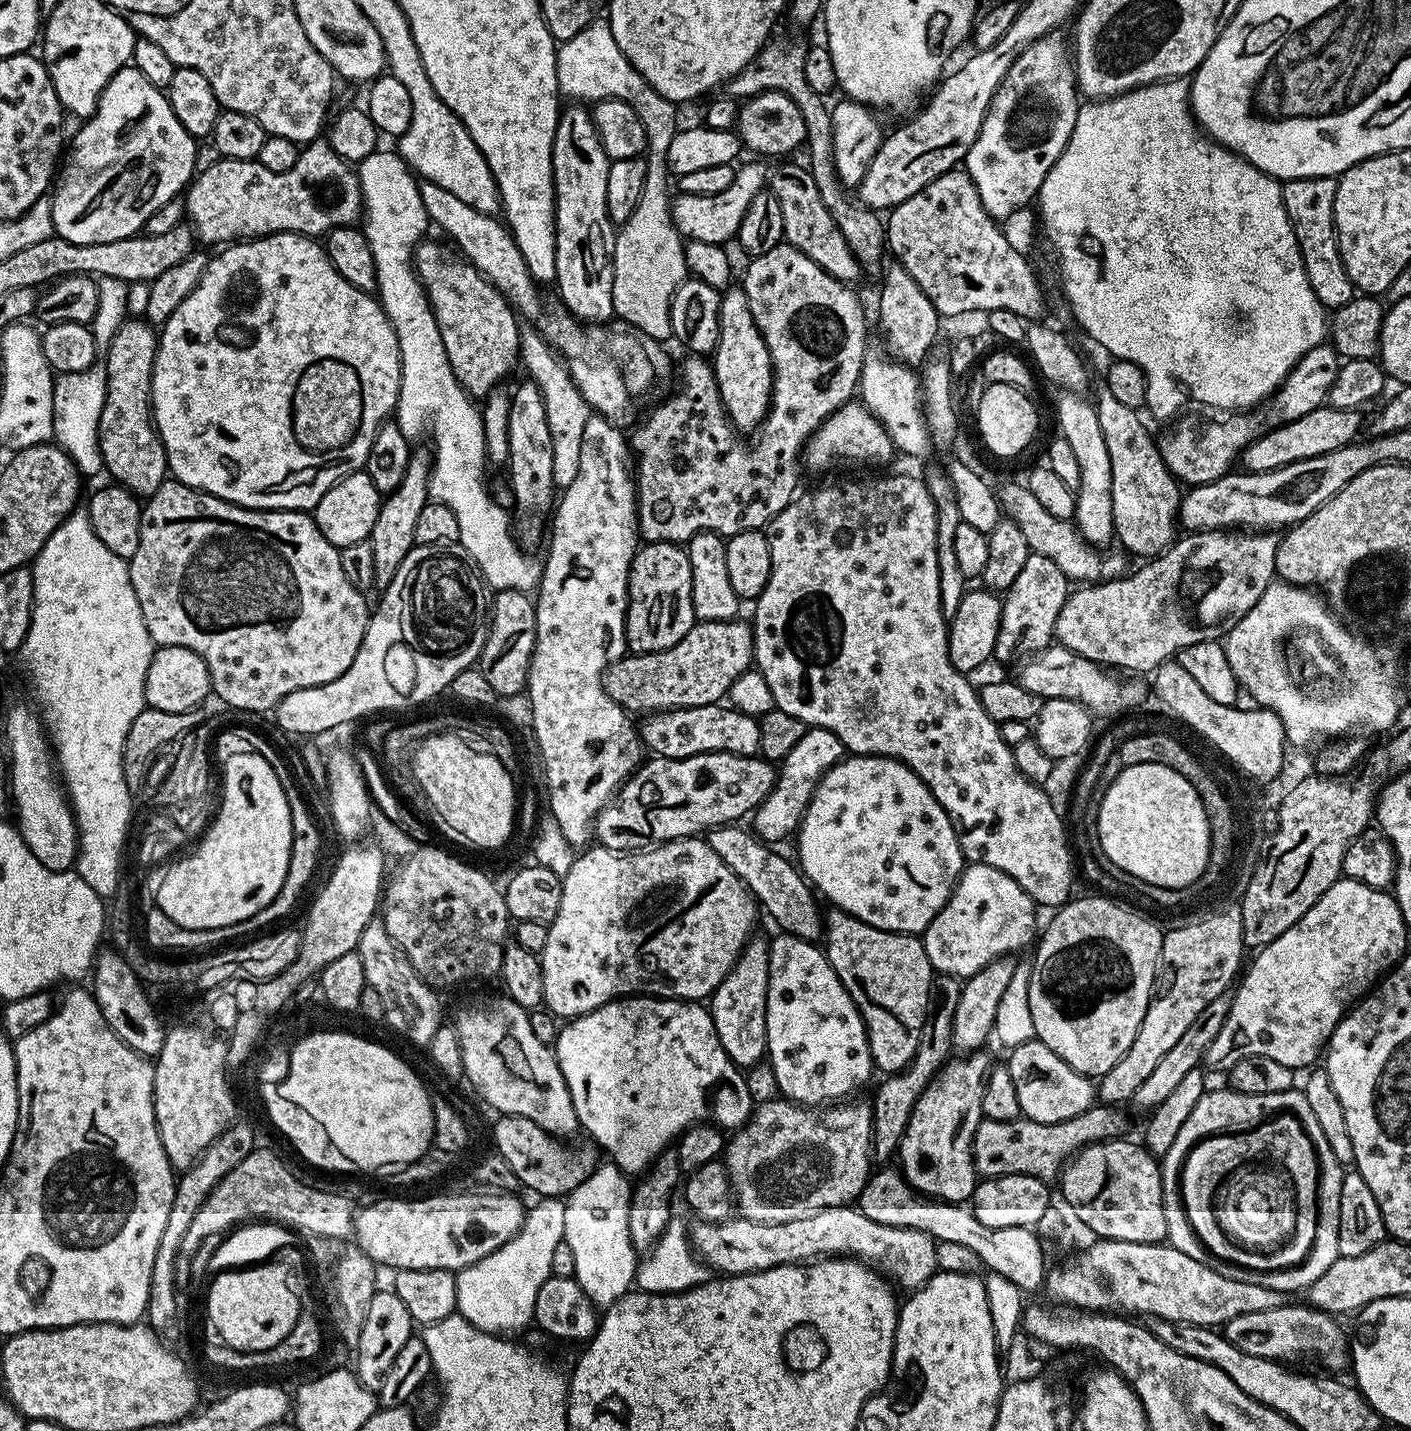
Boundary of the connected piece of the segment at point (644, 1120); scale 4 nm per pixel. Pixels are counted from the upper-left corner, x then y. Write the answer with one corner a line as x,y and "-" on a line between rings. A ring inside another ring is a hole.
637,994
631,998
611,1000
610,1003
596,1008
593,1012
587,1012
584,1016
569,1019
565,1024
568,1025
565,1028
563,1025
557,1031
554,1051
558,1066
562,1070
562,1078
570,1090
570,1098
574,1102
574,1110
576,1111
579,1127
581,1129
585,1128
597,1140
595,1143
601,1149
604,1147
612,1155
609,1156
611,1163
619,1166
626,1174
633,1174
632,1172
640,1171
640,1173
643,1173
655,1161
656,1157
665,1151
677,1137
701,1122
711,1122
713,1125
719,1126
724,1130
735,1130
741,1128
752,1114
754,1107
752,1092
748,1089
747,1082
740,1077
743,1076
741,1069
737,1068
726,1054
726,1050
714,1030
711,1011
703,1003

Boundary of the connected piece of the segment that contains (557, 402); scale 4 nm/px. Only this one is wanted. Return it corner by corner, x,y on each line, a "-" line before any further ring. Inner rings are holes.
527,318
517,321
519,326
519,350
520,364
526,368
527,377
535,381
539,392
543,396
543,404
546,406
546,420
549,423
552,450
554,452
553,470
551,476
554,478
557,489
563,490
570,486
577,478
580,464
580,446
582,446
586,420
592,415
591,408
582,398
581,392
577,390
568,369
563,361
549,347
541,335
537,333
535,323
-
530,335
535,340
530,340

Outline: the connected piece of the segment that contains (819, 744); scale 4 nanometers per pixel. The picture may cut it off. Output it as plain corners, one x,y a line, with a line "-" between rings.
814,727
805,730
802,739
790,749
790,754
786,754
783,760
779,761
776,787
757,806
751,817
751,820
753,819
751,827
756,835
765,842
784,840
788,835
791,837
799,829
800,819
810,806
810,798
814,794
818,782
839,760
843,760
845,755
846,749
843,742
830,730

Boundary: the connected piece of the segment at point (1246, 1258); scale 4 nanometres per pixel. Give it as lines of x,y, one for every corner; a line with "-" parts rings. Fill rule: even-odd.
1276,1114
1271,1118
1235,1134
1213,1134
1200,1141
1188,1154
1182,1169
1180,1193
1184,1195
1184,1209
1188,1215
1190,1226
1196,1237
1204,1243
1212,1255
1229,1264
1240,1264
1244,1268
1257,1268
1263,1272
1275,1272
1282,1268
1291,1268
1300,1263
1312,1249
1312,1240
1316,1237
1316,1187
1320,1181
1320,1165
1316,1162
1316,1144
1313,1137
1306,1134
1299,1120
1291,1114
-
1284,1234
1306,1234
1300,1236
1304,1240
1294,1240
1296,1250
1284,1250

